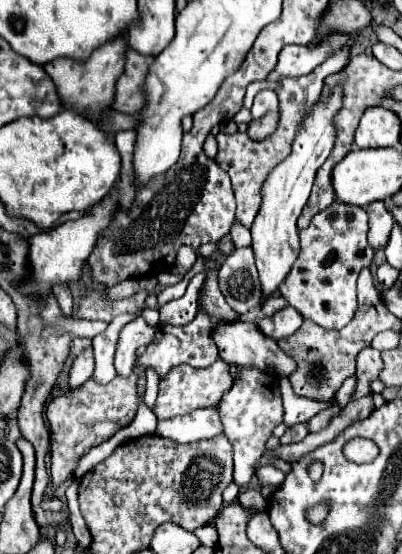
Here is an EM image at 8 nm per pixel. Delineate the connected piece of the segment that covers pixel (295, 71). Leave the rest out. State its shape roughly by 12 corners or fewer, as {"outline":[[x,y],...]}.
{"outline":[[331,35],[315,49],[285,45],[269,81],[311,73],[349,35]]}

